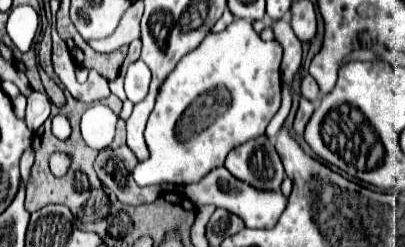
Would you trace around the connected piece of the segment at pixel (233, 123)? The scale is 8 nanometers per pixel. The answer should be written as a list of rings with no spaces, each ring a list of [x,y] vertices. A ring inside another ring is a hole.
[[[234,19],[222,33],[210,33],[188,55],[184,55],[176,69],[160,87],[154,111],[150,113],[144,137],[150,157],[136,165],[134,179],[138,185],[180,185],[174,191],[184,193],[182,185],[198,183],[214,167],[224,165],[228,151],[246,143],[266,131],[266,125],[280,107],[280,59],[282,47],[278,41],[262,41],[252,29],[250,21]],[[226,85],[230,93],[230,107],[212,125],[188,141],[178,141],[176,123],[186,107],[202,93]]]

